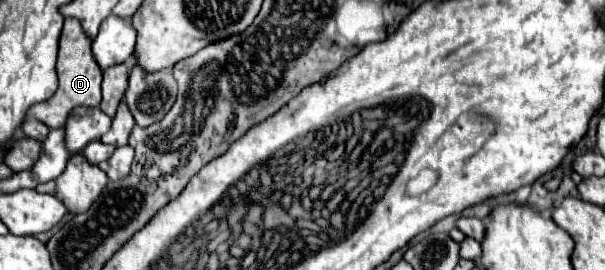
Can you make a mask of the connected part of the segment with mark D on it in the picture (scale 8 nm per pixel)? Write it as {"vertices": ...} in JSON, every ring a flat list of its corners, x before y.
{"vertices":[[65,19,63,31,61,31,61,41,59,41,59,57,57,57,59,87,51,99,35,103,33,107,29,107,29,113,37,121,45,123,49,129,59,129,65,125,65,119,67,119,69,111,73,111,73,107,101,103,101,69,91,55,93,55,91,41,81,31,81,25,75,19]]}

